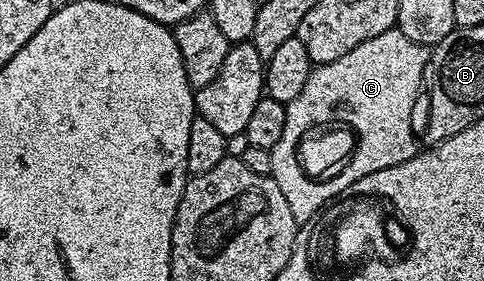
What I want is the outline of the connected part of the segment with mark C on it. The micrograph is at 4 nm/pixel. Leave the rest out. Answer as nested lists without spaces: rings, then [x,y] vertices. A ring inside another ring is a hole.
[[[392,29],[385,33],[377,33],[377,37],[369,37],[369,41],[361,41],[361,45],[357,45],[357,49],[349,49],[349,53],[345,53],[345,57],[337,57],[337,61],[329,61],[328,63],[312,66],[309,73],[309,81],[305,81],[305,86],[301,88],[301,93],[297,93],[297,97],[293,97],[293,101],[286,104],[285,129],[281,132],[281,141],[277,141],[277,145],[270,150],[271,160],[273,161],[273,169],[270,176],[277,181],[281,193],[285,193],[285,201],[289,201],[289,210],[293,212],[296,223],[302,225],[310,221],[314,215],[319,214],[321,209],[326,208],[328,204],[338,199],[339,194],[346,187],[353,185],[353,181],[357,181],[369,173],[377,173],[377,169],[389,169],[393,165],[401,165],[401,161],[409,161],[414,157],[417,153],[417,146],[415,147],[417,135],[416,132],[415,135],[411,132],[411,114],[415,111],[415,98],[418,95],[420,98],[421,88],[425,83],[428,58],[428,48],[421,46],[417,41],[409,41],[409,37],[405,37],[405,33]],[[331,119],[351,119],[351,123],[355,123],[355,131],[359,131],[359,151],[355,151],[355,159],[351,159],[351,167],[347,167],[347,171],[343,171],[343,179],[335,179],[335,183],[331,183],[331,179],[327,179],[327,183],[315,183],[315,179],[307,179],[307,175],[303,175],[303,171],[299,171],[299,163],[295,163],[295,139],[299,139],[299,135],[303,135],[303,131],[307,131],[307,127],[315,127],[315,123],[331,123]]]

